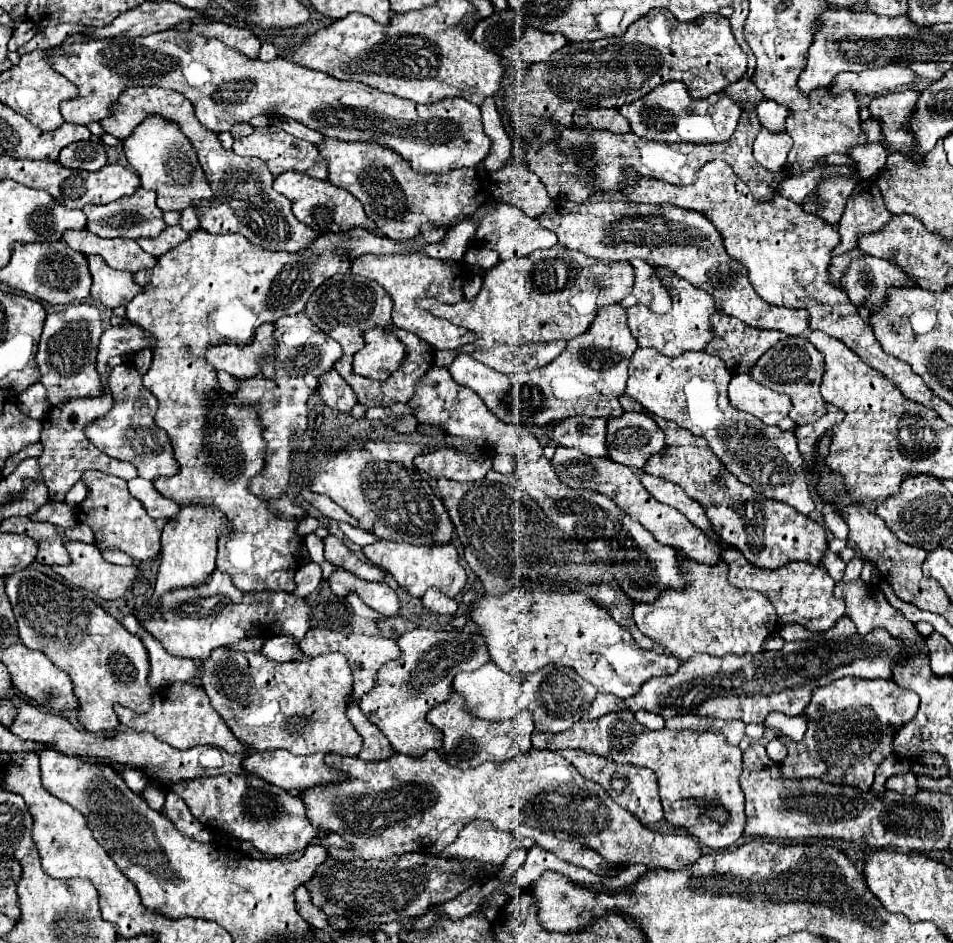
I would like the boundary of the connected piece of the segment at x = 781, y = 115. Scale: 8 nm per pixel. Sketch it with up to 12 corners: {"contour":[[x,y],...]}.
{"contour":[[765,99],[757,105],[763,127],[785,129],[787,109]]}

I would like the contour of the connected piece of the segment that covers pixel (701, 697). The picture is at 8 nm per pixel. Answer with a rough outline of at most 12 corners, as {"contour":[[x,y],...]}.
{"contour":[[887,629],[755,657],[695,655],[635,697],[597,693],[587,719],[649,711],[761,723],[813,687],[891,679]]}

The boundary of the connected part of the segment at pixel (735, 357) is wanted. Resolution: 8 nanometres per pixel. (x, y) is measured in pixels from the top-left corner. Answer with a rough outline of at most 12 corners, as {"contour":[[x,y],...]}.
{"contour":[[725,313],[709,321],[705,351],[731,373],[751,365],[781,339],[751,329]]}

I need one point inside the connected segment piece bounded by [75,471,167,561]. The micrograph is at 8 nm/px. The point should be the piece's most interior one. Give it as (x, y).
(118, 520)

